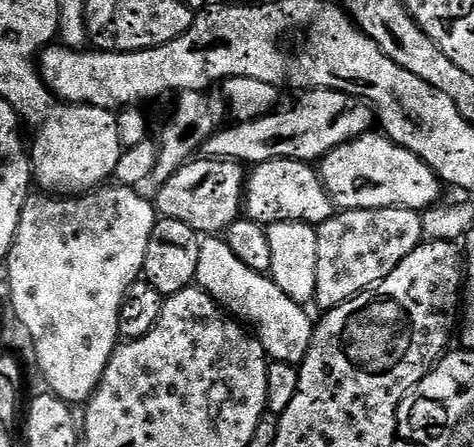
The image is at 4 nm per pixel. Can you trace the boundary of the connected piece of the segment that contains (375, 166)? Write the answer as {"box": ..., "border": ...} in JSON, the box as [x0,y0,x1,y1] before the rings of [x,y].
{"box":[320,133,444,212],"border":[[[367,133],[340,145],[328,152],[320,161],[320,174],[326,192],[334,201],[335,208],[343,211],[359,211],[360,209],[384,209],[385,207],[407,207],[416,212],[423,212],[439,202],[438,194],[444,191],[444,184],[436,172],[424,165],[420,157],[416,157],[408,149],[396,145],[385,133]]]}

